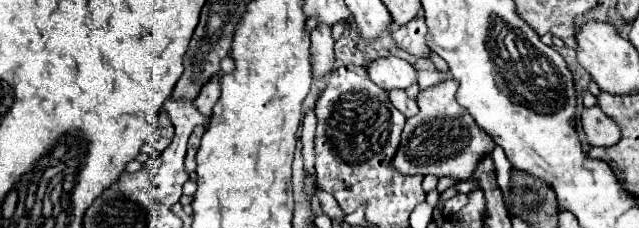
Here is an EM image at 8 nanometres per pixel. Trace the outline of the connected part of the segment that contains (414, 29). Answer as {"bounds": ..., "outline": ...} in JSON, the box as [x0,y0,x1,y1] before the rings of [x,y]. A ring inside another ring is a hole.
{"bounds":[391,16,431,58],"outline":[[[415,16],[409,24],[397,28],[391,32],[391,38],[395,40],[395,44],[417,56],[417,58],[429,58],[431,56],[431,48],[427,48],[425,44],[425,32],[427,32],[427,26],[425,26],[425,18],[423,16]]]}

